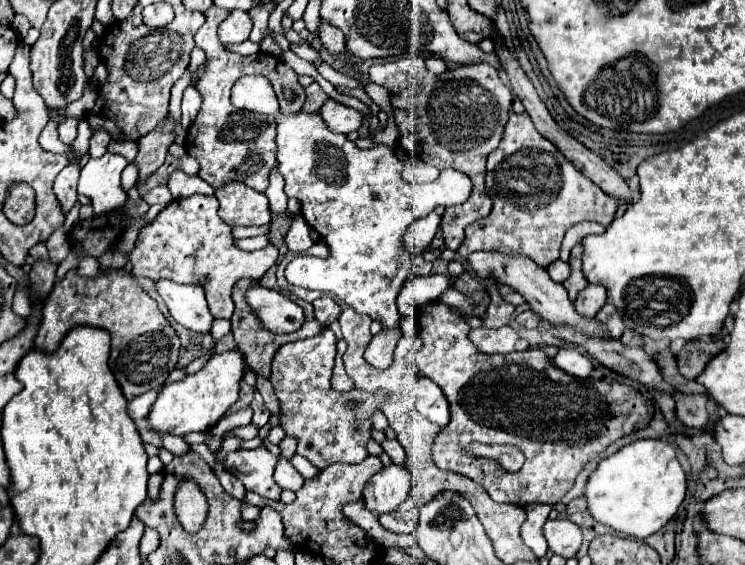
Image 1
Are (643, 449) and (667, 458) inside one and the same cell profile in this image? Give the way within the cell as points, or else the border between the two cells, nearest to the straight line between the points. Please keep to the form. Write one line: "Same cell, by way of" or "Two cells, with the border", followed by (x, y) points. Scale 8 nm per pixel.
Same cell, by way of (653, 465)

